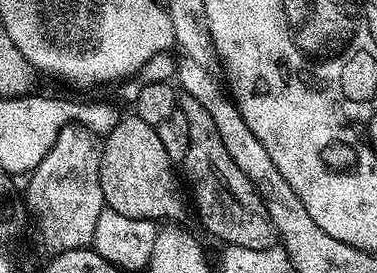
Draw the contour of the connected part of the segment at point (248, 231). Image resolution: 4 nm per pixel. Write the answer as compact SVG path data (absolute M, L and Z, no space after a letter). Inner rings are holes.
M183 92L178 95L178 109L184 112L184 117L188 120L190 141L184 163L184 178L188 183L189 193L194 193L194 202L198 205L198 214L202 217L207 232L215 234L226 246L268 248L275 245L276 233L272 220L269 219L252 181L248 180L244 172L240 172L235 161L228 156L211 114L205 111L194 96Z

